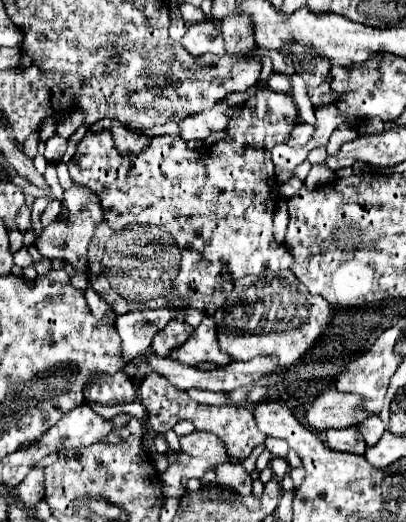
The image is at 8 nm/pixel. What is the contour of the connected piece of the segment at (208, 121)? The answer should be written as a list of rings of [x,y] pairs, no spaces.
[[[254,86],[250,90],[246,90],[244,94],[238,94],[234,98],[228,98],[228,100],[222,100],[218,102],[212,110],[204,110],[200,114],[194,114],[194,116],[188,116],[186,120],[180,122],[180,136],[182,140],[204,140],[206,136],[210,136],[212,132],[218,132],[218,130],[224,130],[230,122],[228,118],[228,110],[236,110],[240,108],[246,100],[250,100],[260,88]]]

